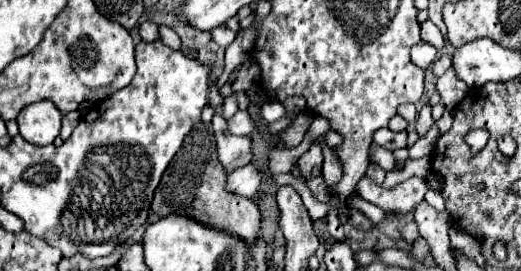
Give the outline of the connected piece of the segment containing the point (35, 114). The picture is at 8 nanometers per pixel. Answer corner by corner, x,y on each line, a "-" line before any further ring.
39,101
27,105
19,117
19,135
33,145
49,145
59,135
61,129
61,111
57,111
55,103

